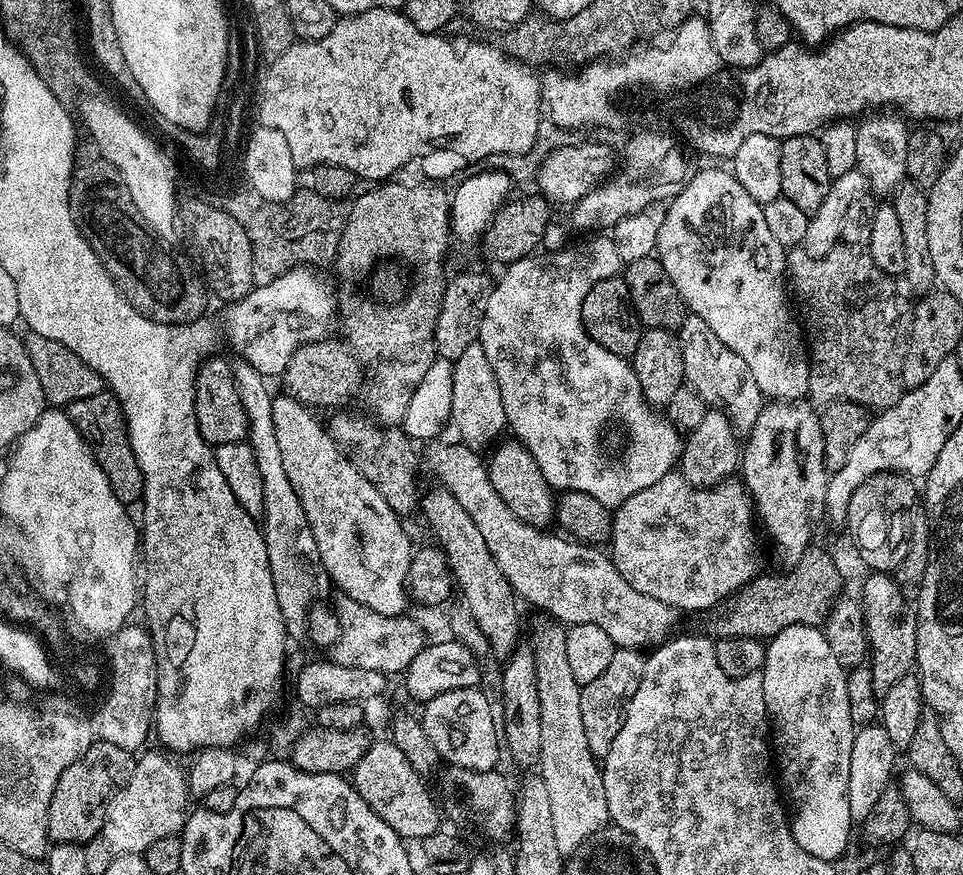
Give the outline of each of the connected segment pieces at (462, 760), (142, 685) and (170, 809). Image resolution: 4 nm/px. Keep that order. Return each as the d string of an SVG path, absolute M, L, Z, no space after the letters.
M479 687L463 688L462 690L450 690L450 694L438 694L438 698L427 701L423 705L424 716L422 723L426 734L430 734L430 742L438 750L441 761L453 764L453 769L465 772L491 772L497 767L496 759L502 756L502 740L498 735L486 698L480 692Z
M125 624L123 628L112 633L110 641L110 683L107 685L107 696L95 713L95 735L106 742L114 742L114 746L122 746L127 752L135 753L136 748L143 749L144 743L154 732L156 714L156 655L152 645L152 636L147 627L139 628L133 624Z
M145 751L144 757L136 760L134 770L130 778L114 794L114 798L104 809L104 830L103 837L106 842L110 842L113 853L125 856L131 852L143 854L146 846L151 846L157 838L175 836L183 829L185 820L190 815L188 800L188 781L183 767L179 768L172 760L167 760L164 756L159 756L156 752Z

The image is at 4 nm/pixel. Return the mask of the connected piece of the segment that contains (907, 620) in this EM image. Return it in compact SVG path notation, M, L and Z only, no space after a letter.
M887 572L868 574L864 580L862 605L874 690L876 693L882 694L886 690L890 690L890 686L894 686L894 682L898 682L898 678L909 675L913 671L918 646L916 614L909 597L902 594L895 579Z

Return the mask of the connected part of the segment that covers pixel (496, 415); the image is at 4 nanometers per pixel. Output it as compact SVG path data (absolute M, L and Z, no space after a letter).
M477 342L466 346L466 351L454 361L454 399L450 401L452 418L451 427L461 441L475 450L495 445L505 431L508 419L502 406L502 394L498 390L498 378L494 378L494 370L490 367L490 358L486 358L486 350Z

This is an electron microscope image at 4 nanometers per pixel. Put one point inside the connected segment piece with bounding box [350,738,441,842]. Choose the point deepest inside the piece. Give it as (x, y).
(387, 783)

